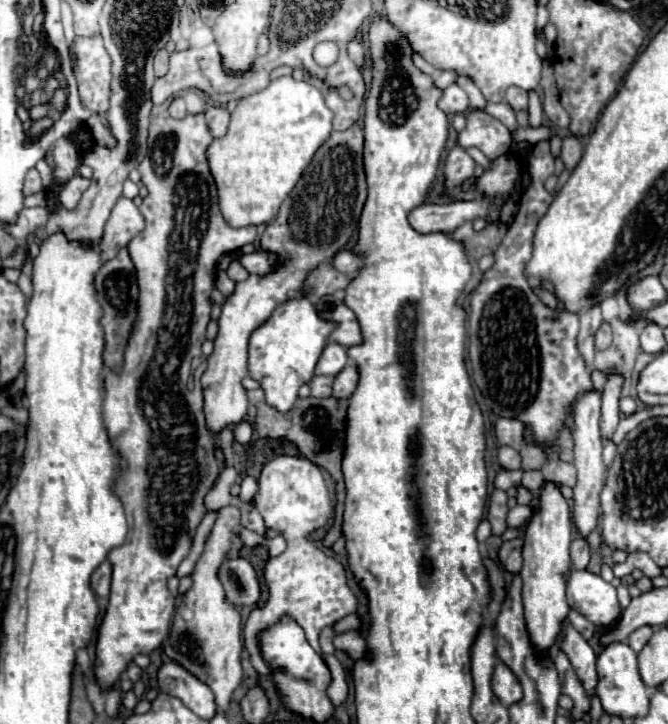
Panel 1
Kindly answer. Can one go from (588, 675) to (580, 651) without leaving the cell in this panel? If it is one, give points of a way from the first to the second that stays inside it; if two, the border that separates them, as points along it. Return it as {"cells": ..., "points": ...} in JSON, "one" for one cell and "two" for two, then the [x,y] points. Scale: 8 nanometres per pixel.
{"cells":"one","points":[[585,676]]}

